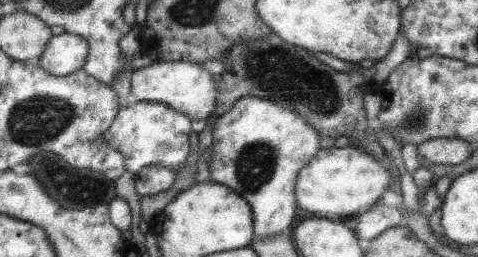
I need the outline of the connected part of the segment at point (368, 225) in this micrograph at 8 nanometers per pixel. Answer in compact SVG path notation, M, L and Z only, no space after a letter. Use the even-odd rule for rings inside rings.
M379 198L369 209L362 211L355 225L355 233L358 239L367 239L371 241L383 231L393 226L403 224L403 217L400 207L393 207L385 204L382 198Z

